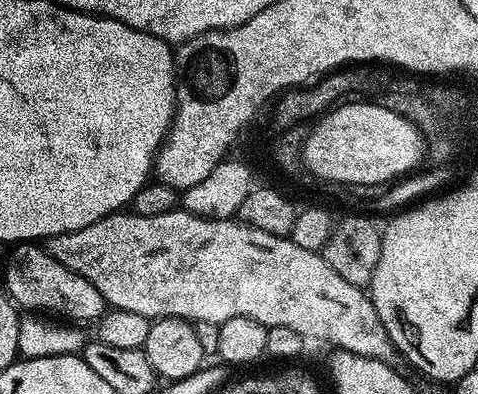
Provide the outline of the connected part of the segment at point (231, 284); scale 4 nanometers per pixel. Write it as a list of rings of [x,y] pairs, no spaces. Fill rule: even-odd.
[[[180,207],[173,209],[171,213],[166,215],[154,215],[153,217],[143,217],[135,211],[121,211],[98,219],[98,223],[90,223],[90,227],[82,227],[82,231],[70,231],[57,237],[47,238],[46,248],[50,255],[54,255],[54,259],[58,259],[58,263],[70,267],[70,271],[74,271],[85,277],[90,283],[94,283],[94,287],[98,287],[98,291],[103,295],[105,302],[113,309],[134,311],[149,319],[181,317],[182,320],[189,323],[205,321],[218,326],[226,319],[245,317],[246,319],[254,319],[265,327],[270,325],[290,327],[290,331],[298,331],[305,339],[312,340],[313,337],[316,341],[329,341],[330,344],[336,345],[332,347],[337,350],[357,353],[363,357],[373,357],[379,361],[388,361],[394,353],[392,343],[388,340],[388,333],[378,319],[371,296],[361,286],[346,283],[346,279],[342,279],[342,275],[338,275],[338,271],[334,271],[334,267],[330,267],[330,263],[326,263],[326,259],[319,252],[306,251],[306,247],[298,247],[298,243],[294,243],[287,237],[266,235],[266,231],[258,231],[239,219],[211,221],[208,217],[199,217]]]

